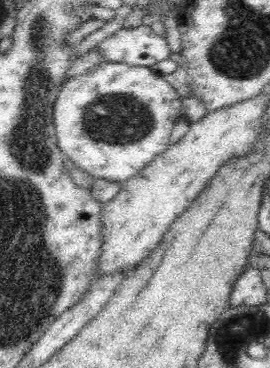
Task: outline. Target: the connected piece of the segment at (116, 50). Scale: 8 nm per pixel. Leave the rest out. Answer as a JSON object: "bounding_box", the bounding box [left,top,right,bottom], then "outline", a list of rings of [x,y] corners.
{"bounding_box":[96,26,172,66],"outline":[[[150,26],[119,29],[96,46],[103,61],[129,66],[153,66],[172,54],[166,38],[156,34]]]}

